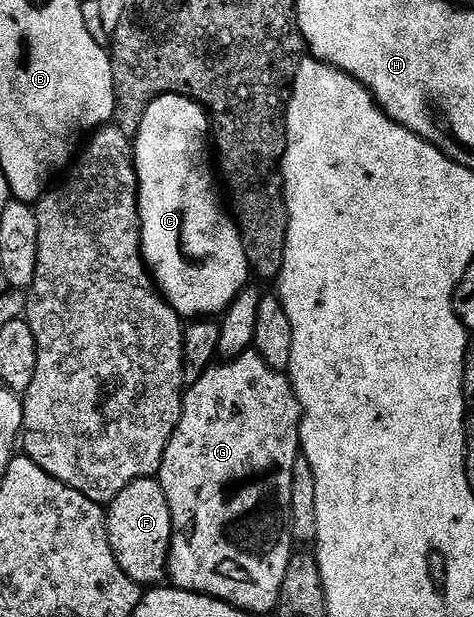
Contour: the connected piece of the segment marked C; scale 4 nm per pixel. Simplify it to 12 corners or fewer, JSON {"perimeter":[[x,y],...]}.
{"perimeter":[[155,97],[133,139],[143,259],[184,319],[252,276],[211,118]]}

